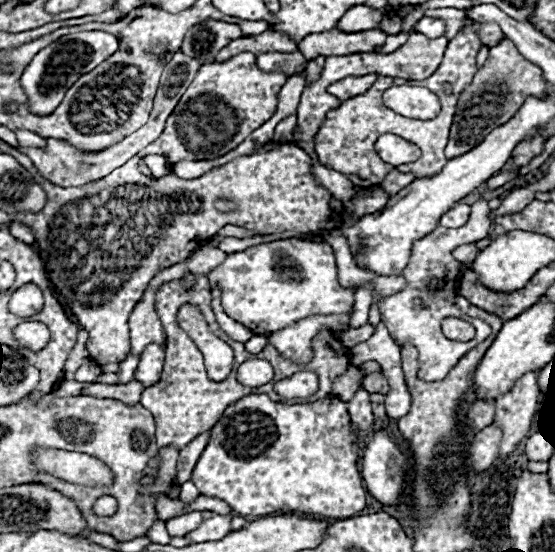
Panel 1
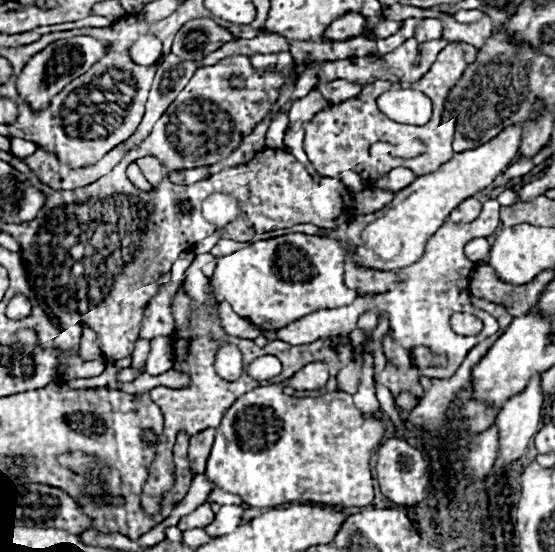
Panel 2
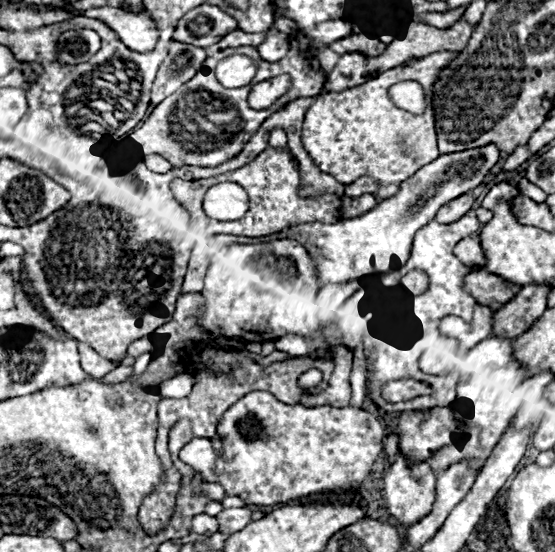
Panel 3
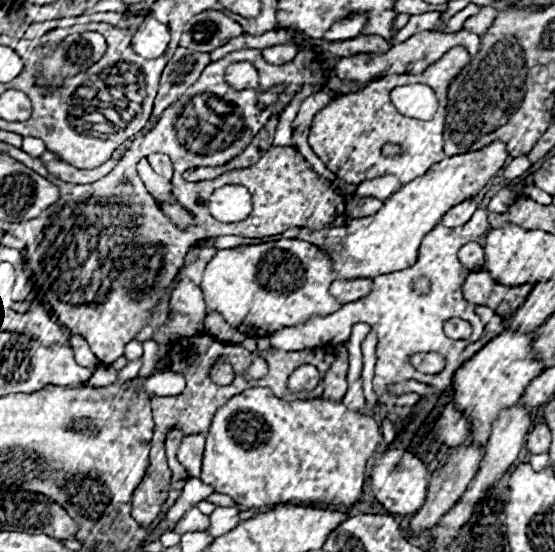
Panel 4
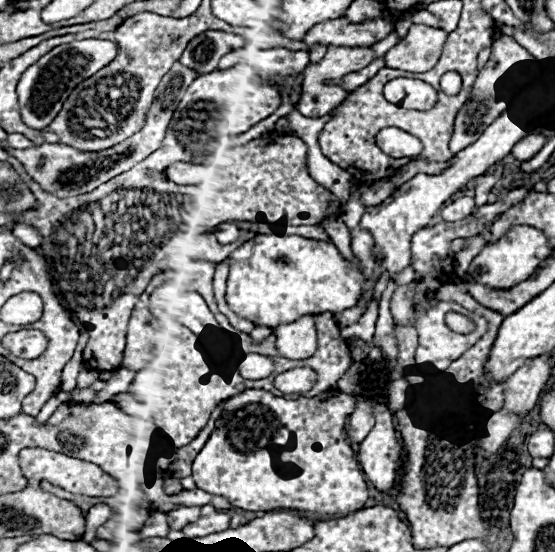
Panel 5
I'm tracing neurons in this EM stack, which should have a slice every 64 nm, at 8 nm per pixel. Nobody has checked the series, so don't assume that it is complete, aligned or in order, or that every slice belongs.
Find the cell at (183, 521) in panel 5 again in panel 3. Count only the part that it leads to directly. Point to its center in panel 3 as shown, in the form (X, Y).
(202, 525)

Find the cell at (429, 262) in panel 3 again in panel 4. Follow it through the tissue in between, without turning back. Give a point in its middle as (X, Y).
(406, 323)

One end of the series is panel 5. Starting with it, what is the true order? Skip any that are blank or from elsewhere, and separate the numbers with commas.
5, 1, 2, 4, 3

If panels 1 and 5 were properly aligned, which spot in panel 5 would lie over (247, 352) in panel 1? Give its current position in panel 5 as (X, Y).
(249, 345)

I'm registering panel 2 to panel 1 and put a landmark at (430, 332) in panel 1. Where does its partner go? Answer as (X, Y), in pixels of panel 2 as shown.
(439, 327)

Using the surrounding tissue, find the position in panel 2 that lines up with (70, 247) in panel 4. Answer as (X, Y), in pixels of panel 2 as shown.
(61, 252)

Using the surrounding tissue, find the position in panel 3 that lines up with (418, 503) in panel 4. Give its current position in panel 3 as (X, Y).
(423, 506)

